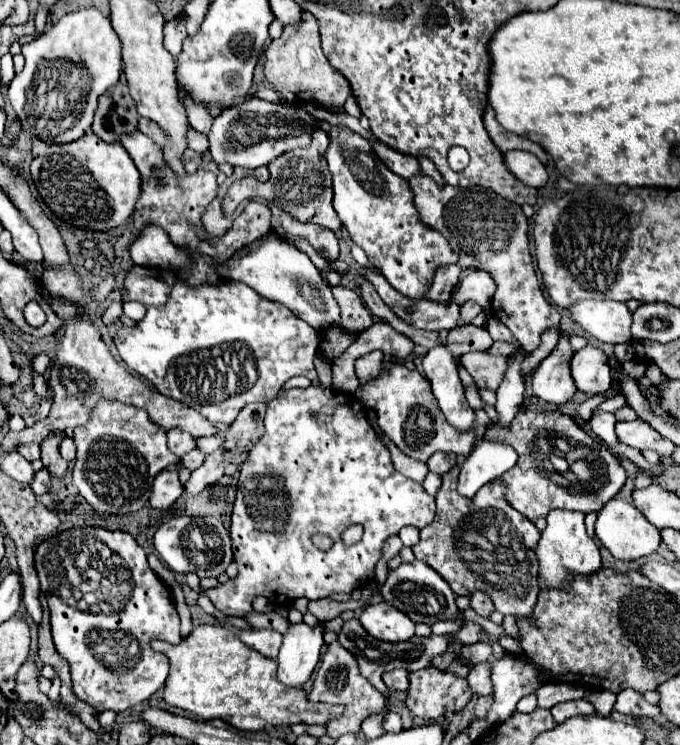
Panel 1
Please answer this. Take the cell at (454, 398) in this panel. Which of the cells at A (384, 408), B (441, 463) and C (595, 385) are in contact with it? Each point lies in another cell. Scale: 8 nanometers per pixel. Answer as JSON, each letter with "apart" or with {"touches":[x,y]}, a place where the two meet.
{"A":{"touches":[441,409]},"B":"apart","C":"apart"}

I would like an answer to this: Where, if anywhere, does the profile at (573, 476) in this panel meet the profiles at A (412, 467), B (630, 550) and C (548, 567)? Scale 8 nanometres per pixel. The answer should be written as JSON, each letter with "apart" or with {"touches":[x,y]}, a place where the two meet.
{"A":"apart","B":{"touches":[605,504]},"C":{"touches":[566,509]}}

